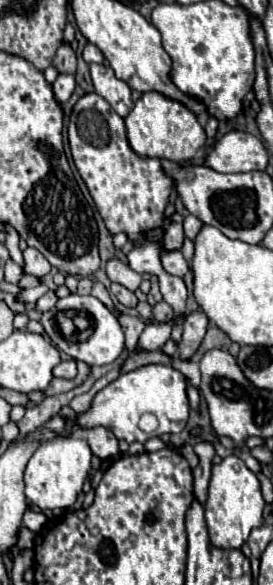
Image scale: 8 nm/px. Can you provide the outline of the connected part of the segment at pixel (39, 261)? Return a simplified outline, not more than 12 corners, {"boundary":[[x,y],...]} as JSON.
{"boundary":[[24,250],[24,272],[50,274],[50,262],[36,250]]}

